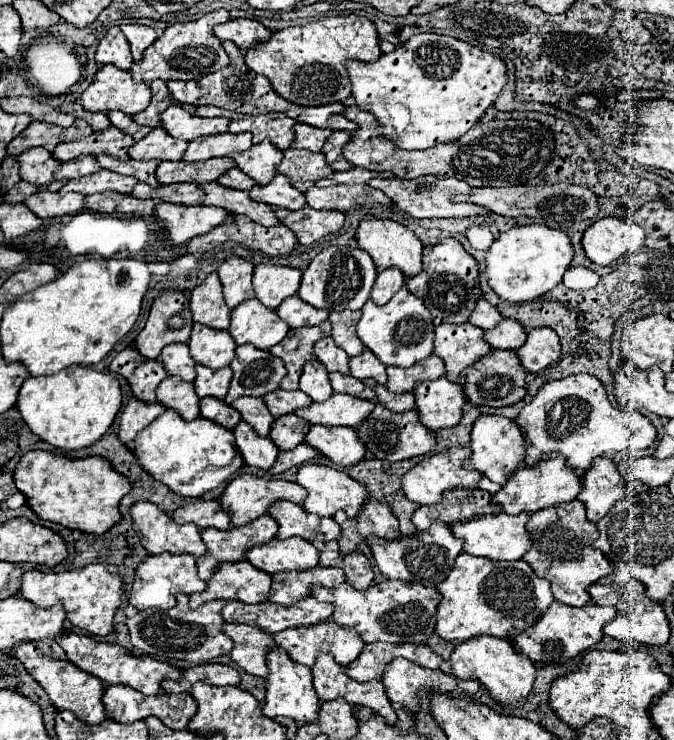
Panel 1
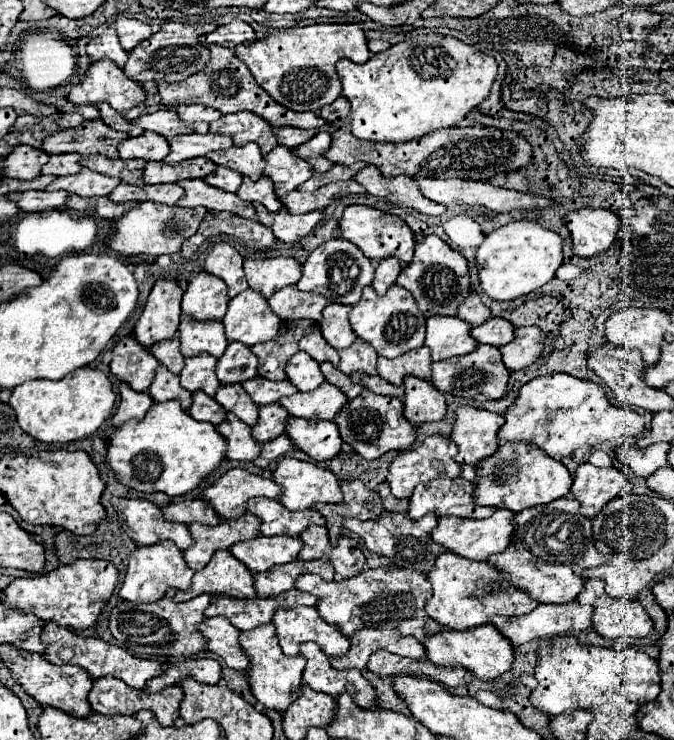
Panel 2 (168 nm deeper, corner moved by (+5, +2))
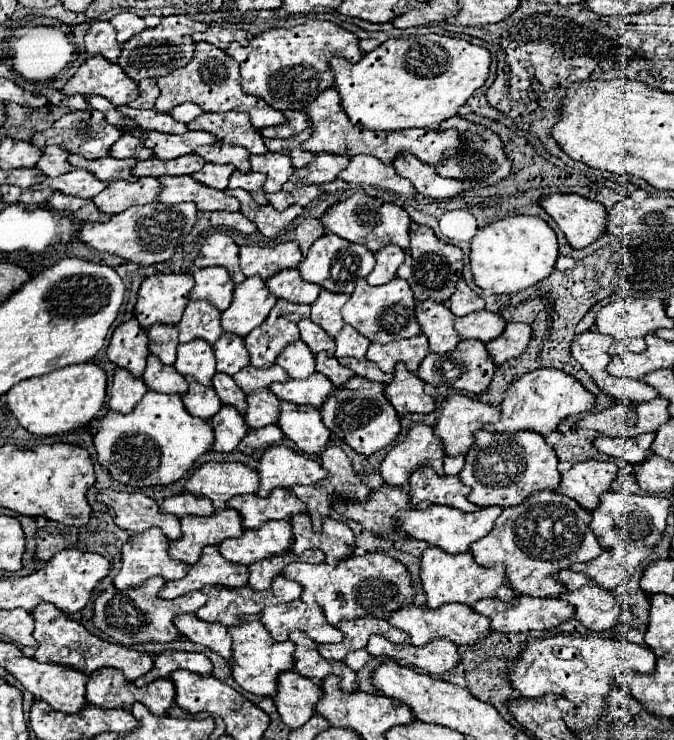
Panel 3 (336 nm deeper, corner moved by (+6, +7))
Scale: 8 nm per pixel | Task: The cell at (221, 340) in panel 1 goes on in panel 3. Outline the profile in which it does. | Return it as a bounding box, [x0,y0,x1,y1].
[179,300,223,344]

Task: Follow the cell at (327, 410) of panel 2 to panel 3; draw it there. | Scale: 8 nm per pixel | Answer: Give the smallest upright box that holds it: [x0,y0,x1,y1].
[271,374,333,408]

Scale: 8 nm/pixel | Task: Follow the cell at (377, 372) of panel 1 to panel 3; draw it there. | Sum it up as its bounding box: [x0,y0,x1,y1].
[335,324,371,360]

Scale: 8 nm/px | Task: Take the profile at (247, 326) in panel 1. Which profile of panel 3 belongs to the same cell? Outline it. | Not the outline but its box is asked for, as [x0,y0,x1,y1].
[221,276,277,336]

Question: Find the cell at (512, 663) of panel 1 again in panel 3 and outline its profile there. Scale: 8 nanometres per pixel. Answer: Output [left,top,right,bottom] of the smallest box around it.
[389,604,491,646]

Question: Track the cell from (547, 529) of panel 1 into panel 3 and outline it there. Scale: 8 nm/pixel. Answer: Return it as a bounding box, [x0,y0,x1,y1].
[471,492,601,598]

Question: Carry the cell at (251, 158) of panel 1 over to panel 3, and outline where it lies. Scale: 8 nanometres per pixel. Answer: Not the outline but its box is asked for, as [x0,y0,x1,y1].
[195,144,251,172]

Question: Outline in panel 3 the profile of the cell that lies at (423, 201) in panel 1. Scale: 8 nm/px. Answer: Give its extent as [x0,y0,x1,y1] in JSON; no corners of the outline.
[339,156,417,198]

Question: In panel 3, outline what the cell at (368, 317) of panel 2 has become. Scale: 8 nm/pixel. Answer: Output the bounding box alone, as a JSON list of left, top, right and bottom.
[343,278,421,344]

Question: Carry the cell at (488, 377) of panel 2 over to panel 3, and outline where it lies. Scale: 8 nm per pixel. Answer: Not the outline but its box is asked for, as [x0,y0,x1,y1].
[417,340,497,394]

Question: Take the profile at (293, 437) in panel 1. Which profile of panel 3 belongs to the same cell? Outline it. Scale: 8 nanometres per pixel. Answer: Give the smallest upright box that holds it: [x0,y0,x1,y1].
[243,390,281,430]

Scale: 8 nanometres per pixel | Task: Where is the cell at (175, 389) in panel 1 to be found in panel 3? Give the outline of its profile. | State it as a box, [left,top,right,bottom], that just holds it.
[143,354,187,394]

